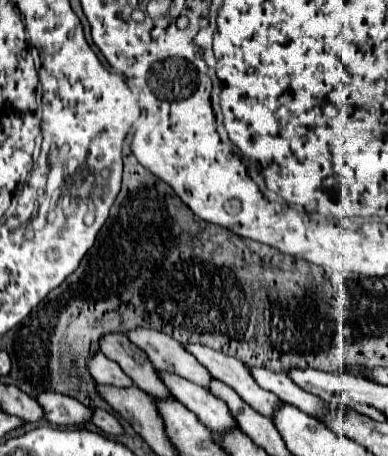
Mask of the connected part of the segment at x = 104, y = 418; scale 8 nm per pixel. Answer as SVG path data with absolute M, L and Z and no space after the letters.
M93 408L91 422L93 422L97 428L101 428L105 434L117 436L117 434L123 432L123 428L121 428L121 424L117 422L117 418L115 418L113 414L109 414L107 410L101 410L101 408Z

